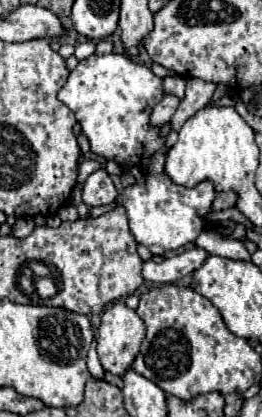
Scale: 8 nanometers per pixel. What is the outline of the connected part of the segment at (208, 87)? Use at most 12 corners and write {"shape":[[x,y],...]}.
{"shape":[[187,80],[187,92],[171,118],[173,130],[213,98],[217,84]]}

